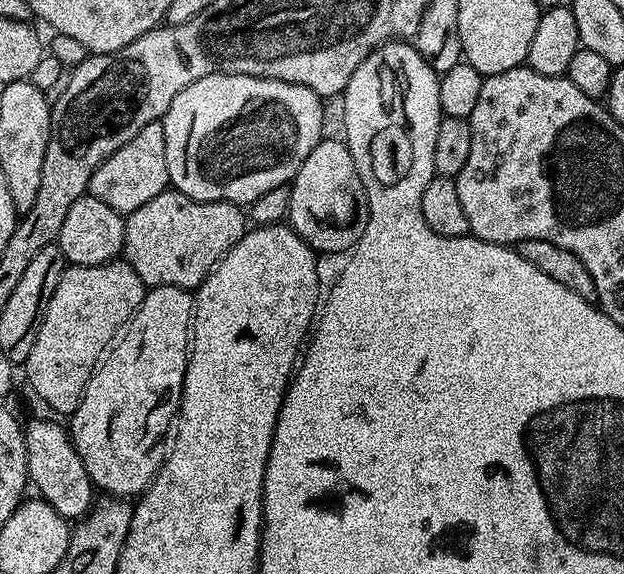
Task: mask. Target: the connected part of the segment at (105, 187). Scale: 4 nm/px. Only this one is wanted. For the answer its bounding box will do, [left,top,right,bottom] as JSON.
[87,122,171,214]

